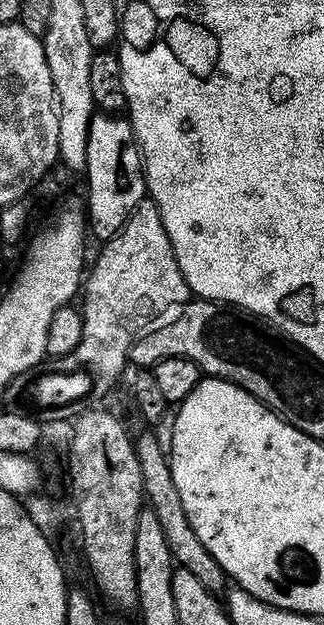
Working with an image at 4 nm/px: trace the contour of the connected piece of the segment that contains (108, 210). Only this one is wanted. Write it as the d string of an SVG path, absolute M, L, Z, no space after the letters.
M95 113L88 124L86 149L86 198L84 209L88 230L101 240L116 237L124 228L130 213L147 197L146 171L142 164L142 151L134 138L130 119L117 114Z

